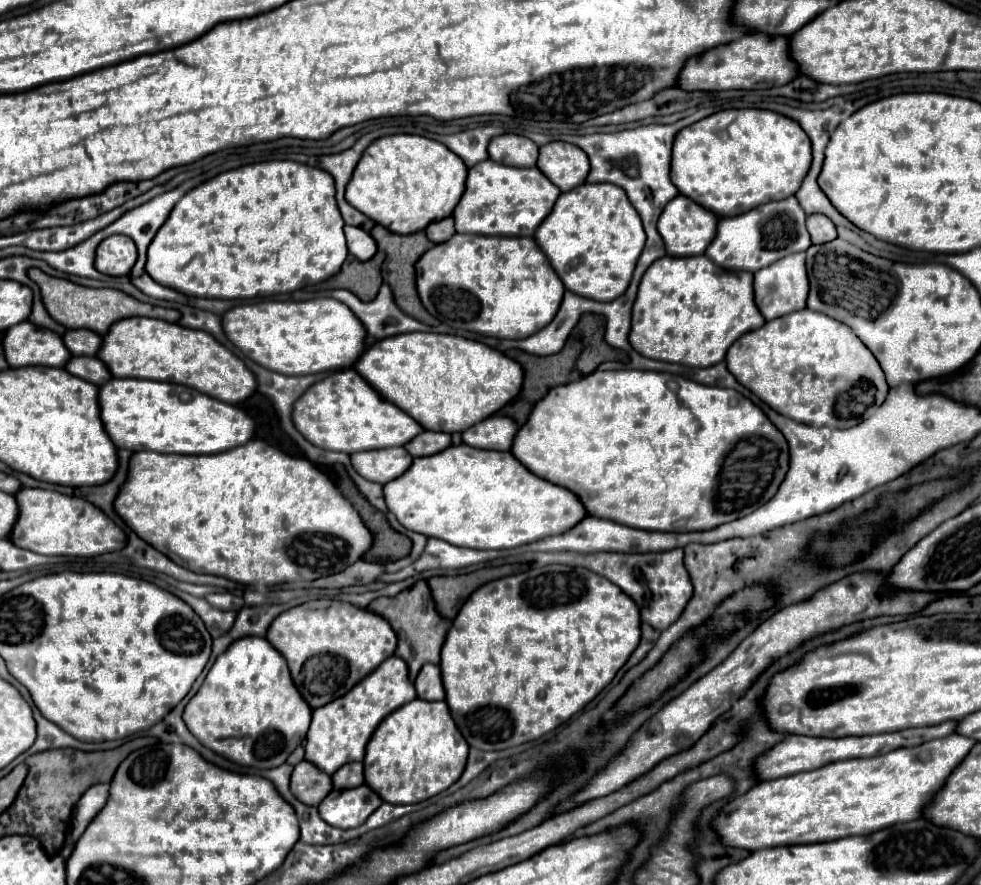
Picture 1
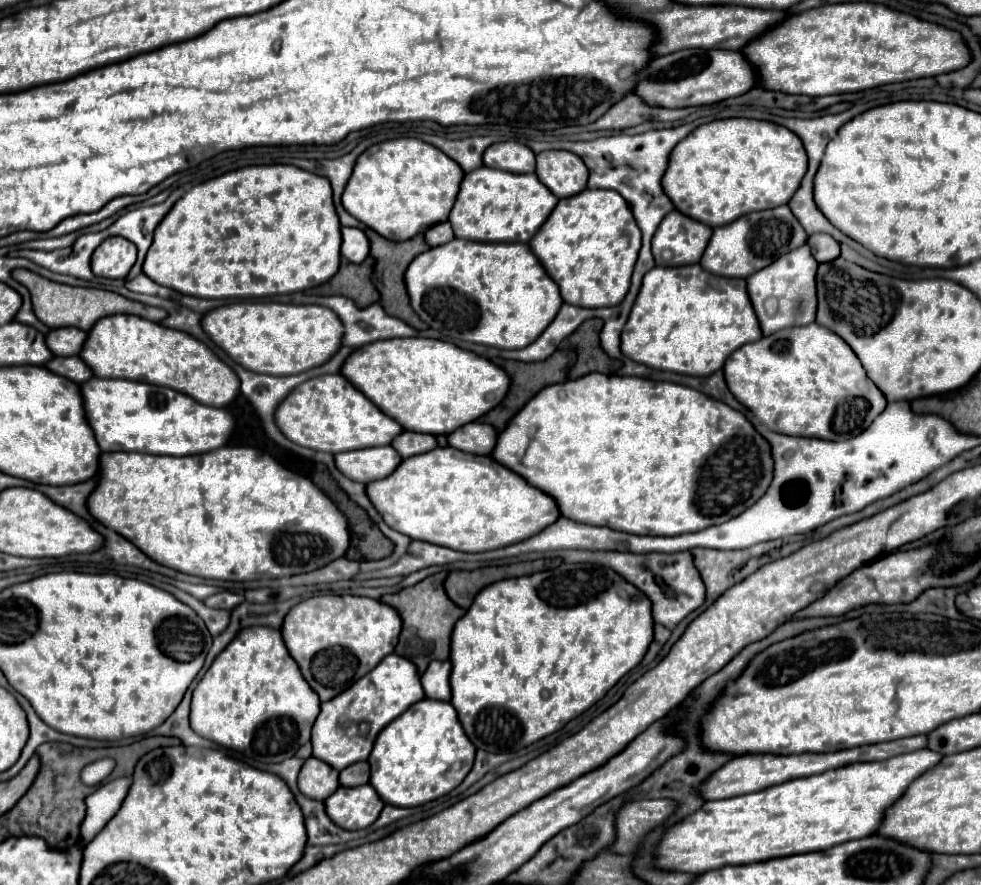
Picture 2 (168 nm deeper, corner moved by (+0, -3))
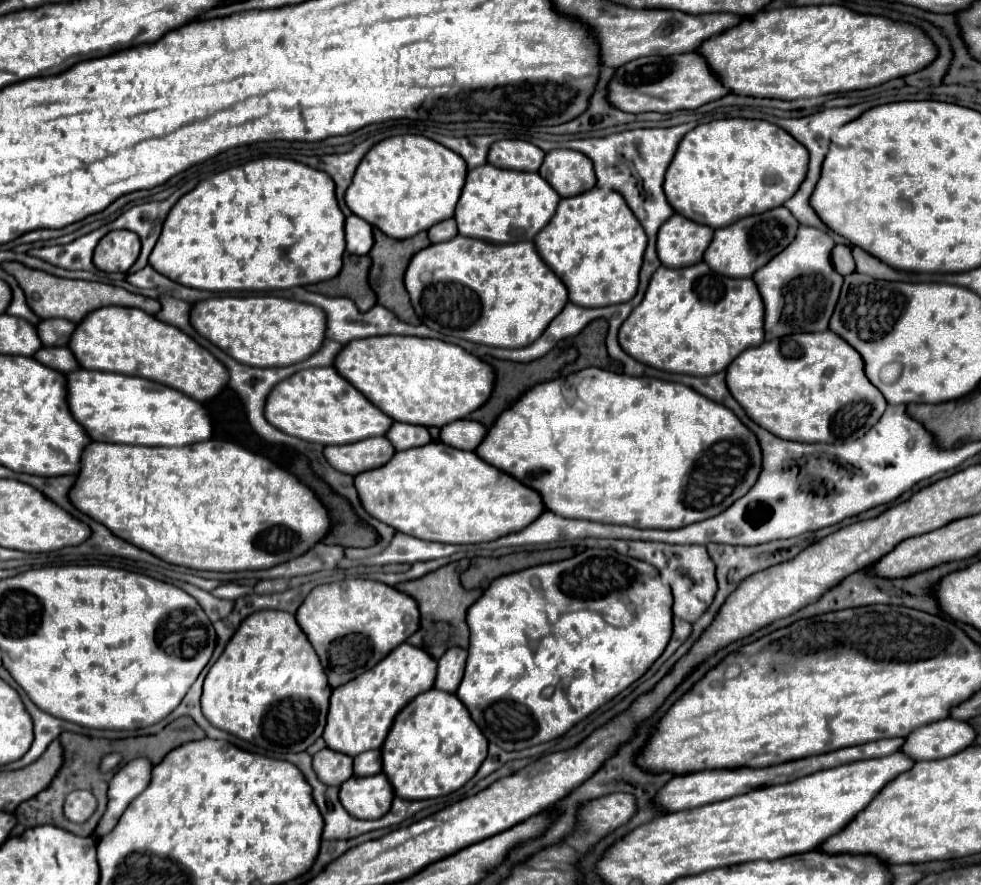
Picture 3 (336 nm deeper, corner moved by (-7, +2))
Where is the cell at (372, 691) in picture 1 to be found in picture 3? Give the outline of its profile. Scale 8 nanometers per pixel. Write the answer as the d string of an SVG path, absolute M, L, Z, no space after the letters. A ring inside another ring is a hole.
M409 643L393 649L375 669L361 673L355 681L333 689L331 707L327 715L327 725L323 739L329 749L357 757L363 751L381 749L395 715L419 693L425 693L433 687L437 673L437 661L423 649L415 649Z

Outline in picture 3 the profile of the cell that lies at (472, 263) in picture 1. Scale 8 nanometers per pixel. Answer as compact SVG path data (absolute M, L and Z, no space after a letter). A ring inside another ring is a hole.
M463 235L415 253L405 273L405 287L423 325L489 347L531 345L569 301L567 287L551 273L531 241L493 245Z

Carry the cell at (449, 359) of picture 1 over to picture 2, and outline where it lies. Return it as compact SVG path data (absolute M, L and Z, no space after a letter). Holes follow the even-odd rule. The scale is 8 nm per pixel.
M392 338L354 350L342 374L392 416L404 430L424 434L452 434L456 428L478 420L496 408L510 388L510 376L490 360L432 338Z

